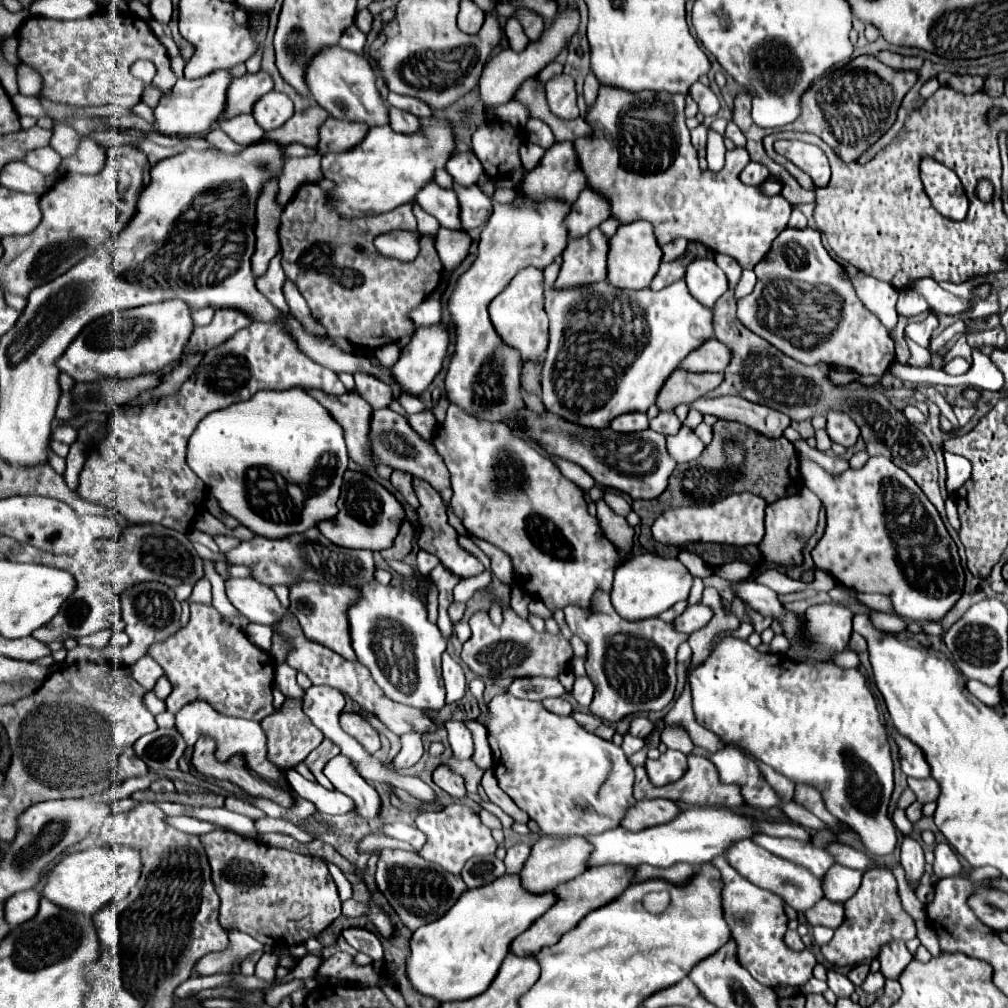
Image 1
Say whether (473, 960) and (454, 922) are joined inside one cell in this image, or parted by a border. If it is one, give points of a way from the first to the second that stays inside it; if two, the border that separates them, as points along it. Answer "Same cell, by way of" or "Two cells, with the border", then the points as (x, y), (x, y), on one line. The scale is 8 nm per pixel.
Same cell, by way of (459, 943)

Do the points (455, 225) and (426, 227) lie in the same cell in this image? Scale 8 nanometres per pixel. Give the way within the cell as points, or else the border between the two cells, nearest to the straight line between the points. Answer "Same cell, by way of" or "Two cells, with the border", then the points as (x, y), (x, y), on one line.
Two cells, with the border (416, 200), (416, 202), (422, 207), (425, 213), (432, 215), (438, 221), (440, 227)

